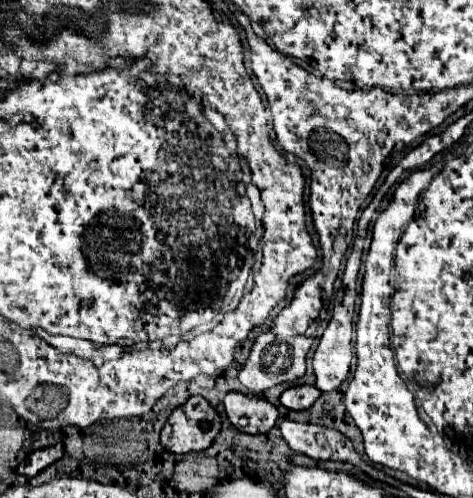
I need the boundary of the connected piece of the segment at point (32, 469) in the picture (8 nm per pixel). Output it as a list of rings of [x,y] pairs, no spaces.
[[[56,443],[54,447],[48,447],[48,449],[40,449],[40,451],[34,451],[32,455],[26,457],[24,463],[20,463],[16,467],[16,473],[20,475],[26,475],[26,477],[34,477],[38,475],[42,469],[46,469],[48,465],[52,465],[54,461],[58,461],[62,457],[62,443]]]

